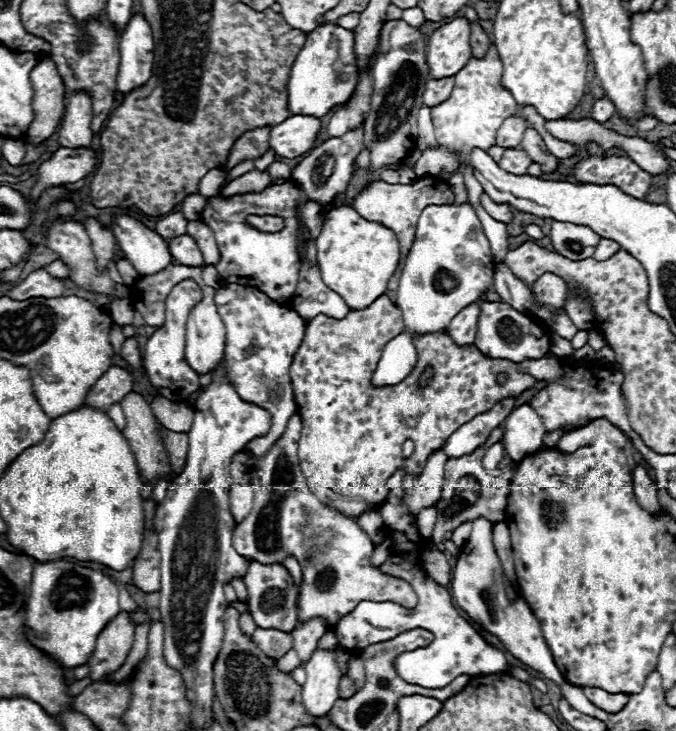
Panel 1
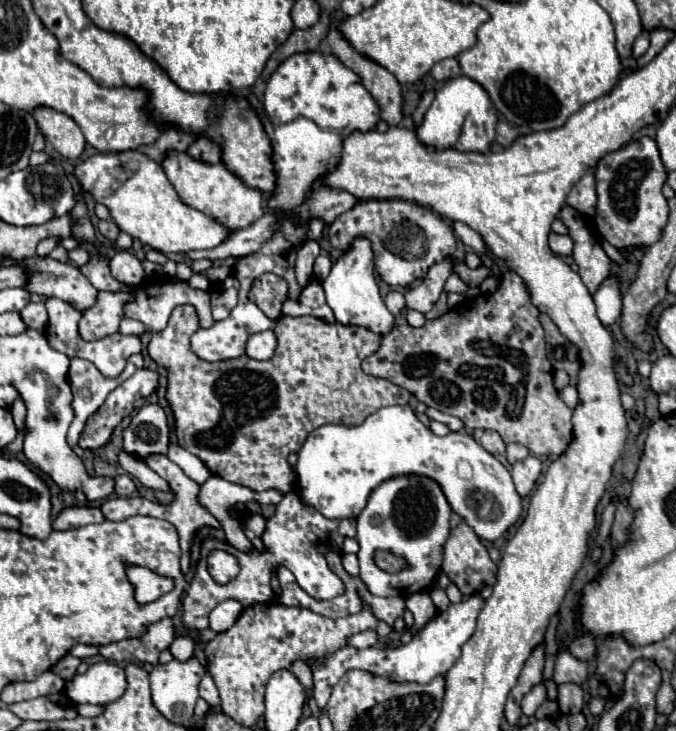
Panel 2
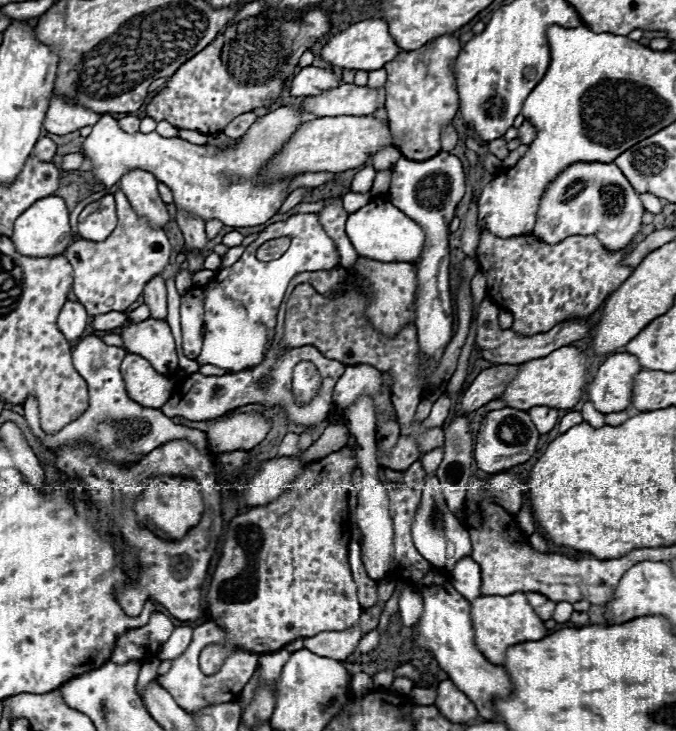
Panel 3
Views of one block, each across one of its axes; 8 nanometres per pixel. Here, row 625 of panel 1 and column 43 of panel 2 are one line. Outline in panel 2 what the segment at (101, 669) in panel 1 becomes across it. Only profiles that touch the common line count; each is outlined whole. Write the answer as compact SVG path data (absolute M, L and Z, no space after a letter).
M36 108L32 112L32 116L38 122L38 128L46 136L46 140L64 158L76 160L82 154L86 140L82 136L82 130L78 128L78 124L70 116L56 112L52 108Z

